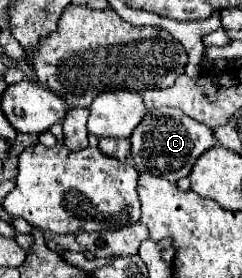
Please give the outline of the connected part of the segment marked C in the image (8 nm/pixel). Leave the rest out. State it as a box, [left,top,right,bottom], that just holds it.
[129,108,217,182]

